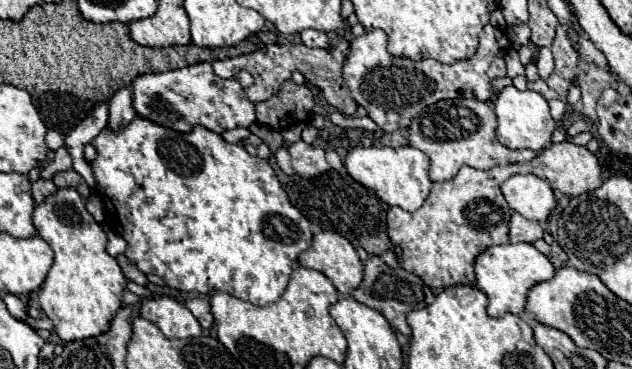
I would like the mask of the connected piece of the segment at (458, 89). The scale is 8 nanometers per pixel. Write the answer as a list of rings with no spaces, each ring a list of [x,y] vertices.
[[[487,24],[481,32],[481,44],[475,56],[467,60],[457,60],[453,64],[441,64],[433,58],[409,60],[397,58],[387,52],[387,36],[383,30],[371,30],[357,36],[349,44],[347,58],[343,62],[343,84],[347,86],[351,98],[363,106],[369,118],[383,130],[395,132],[407,128],[411,118],[421,112],[421,108],[435,104],[439,100],[453,98],[475,98],[491,100],[491,78],[505,76],[505,32]]]

